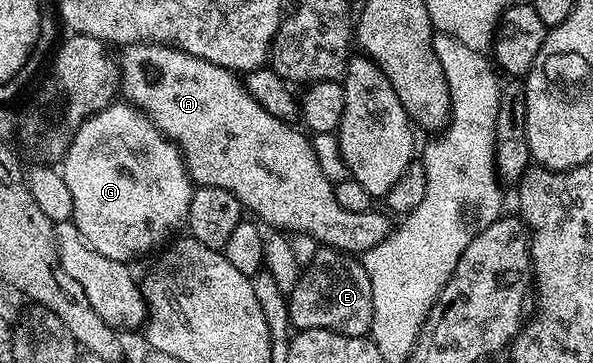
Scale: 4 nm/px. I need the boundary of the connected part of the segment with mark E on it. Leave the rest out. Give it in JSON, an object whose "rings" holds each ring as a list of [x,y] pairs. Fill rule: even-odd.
{"rings":[[[319,247],[306,270],[297,277],[296,286],[289,291],[288,318],[289,323],[301,330],[330,330],[352,337],[365,337],[370,330],[373,318],[371,282],[363,263],[353,255],[332,247]]]}

